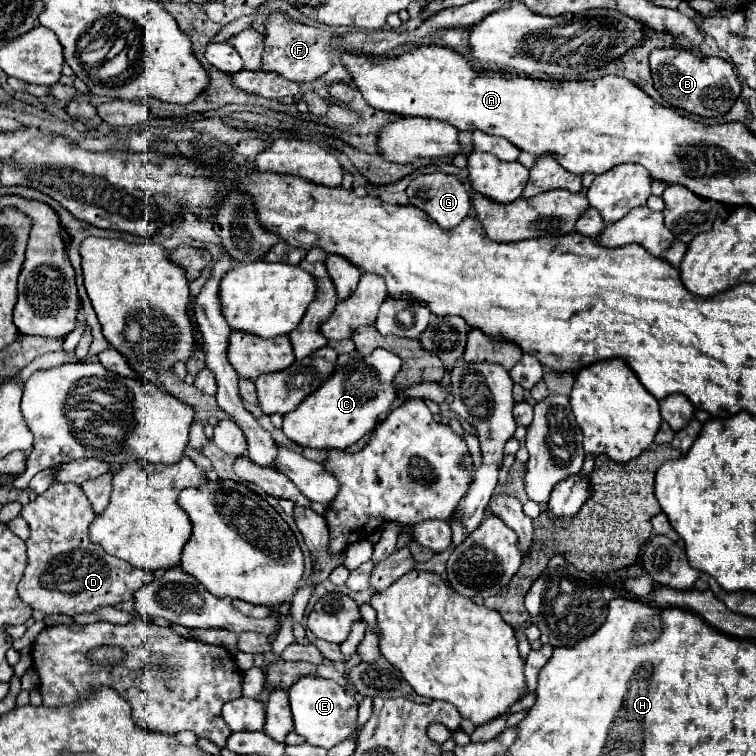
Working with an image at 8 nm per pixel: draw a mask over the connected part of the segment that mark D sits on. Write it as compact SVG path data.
M53 482L43 494L23 506L21 518L29 522L31 536L27 540L29 562L17 592L33 610L77 616L93 612L99 606L115 606L123 600L131 600L137 588L153 580L151 572L129 566L127 562L109 556L101 546L91 544L89 524L95 514L81 486Z

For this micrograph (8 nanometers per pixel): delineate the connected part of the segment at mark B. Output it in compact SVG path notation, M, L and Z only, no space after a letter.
M661 48L651 52L651 74L657 92L665 102L673 108L703 116L703 118L721 118L735 104L741 94L741 82L735 76L733 66L715 56L703 56L697 50L677 50L677 48Z

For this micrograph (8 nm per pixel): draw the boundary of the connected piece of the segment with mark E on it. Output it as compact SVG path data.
M305 676L291 686L289 700L295 718L295 732L303 736L309 744L329 750L335 744L353 738L353 734L357 732L357 700L351 692L347 692L333 680Z

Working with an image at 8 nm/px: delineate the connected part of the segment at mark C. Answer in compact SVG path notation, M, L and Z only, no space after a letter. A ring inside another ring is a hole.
M377 348L367 358L349 358L347 364L341 364L347 356L339 358L339 366L331 380L327 380L317 392L307 396L297 410L283 416L283 432L289 440L303 448L321 448L321 450L345 450L363 438L369 430L375 428L377 416L387 412L393 398L393 378L401 368L399 356L389 350ZM351 374L361 376L367 384L351 384Z

